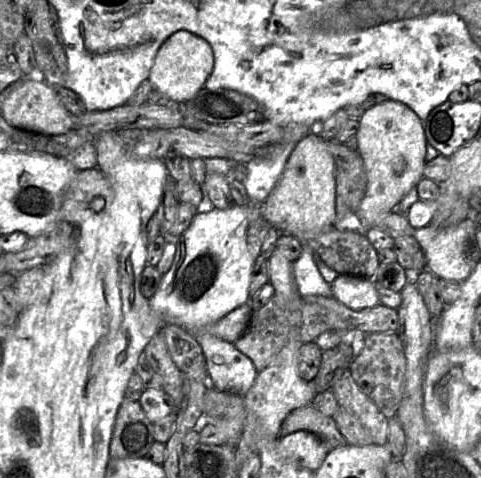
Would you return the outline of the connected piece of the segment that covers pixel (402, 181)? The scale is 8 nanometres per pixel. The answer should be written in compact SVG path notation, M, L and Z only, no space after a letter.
M388 99L370 107L359 121L357 151L364 161L367 187L357 214L367 232L397 208L397 204L423 177L427 139L425 121L421 121L413 110L399 101Z

